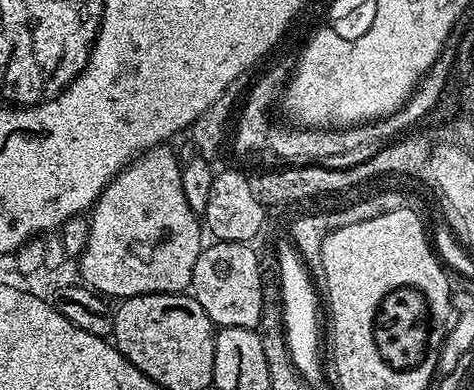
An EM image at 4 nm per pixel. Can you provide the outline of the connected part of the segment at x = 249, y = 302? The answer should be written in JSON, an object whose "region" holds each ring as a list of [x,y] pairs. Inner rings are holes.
{"region":[[[218,241],[200,248],[199,258],[193,267],[190,292],[205,307],[211,324],[228,329],[245,327],[258,330],[263,314],[263,292],[261,291],[261,267],[259,253],[244,242]]]}

